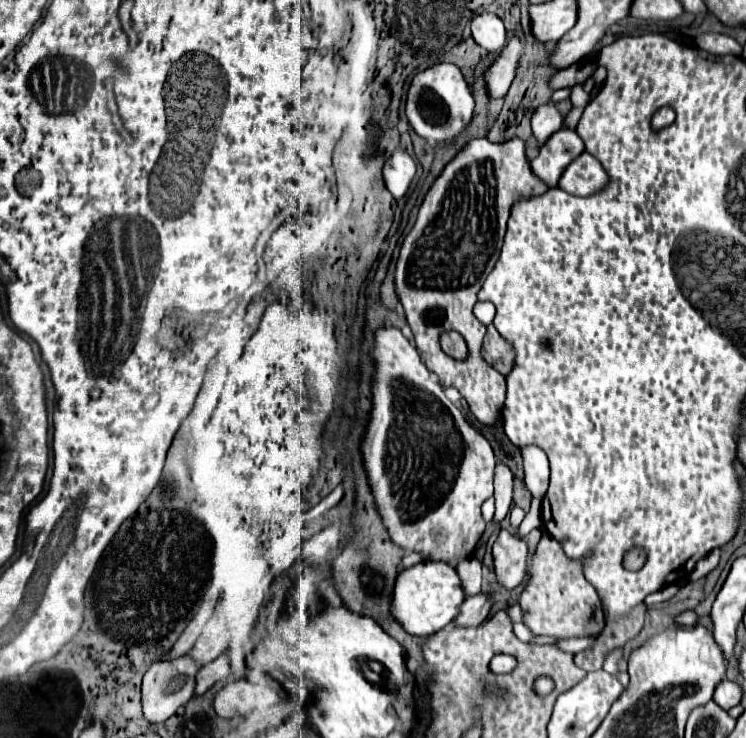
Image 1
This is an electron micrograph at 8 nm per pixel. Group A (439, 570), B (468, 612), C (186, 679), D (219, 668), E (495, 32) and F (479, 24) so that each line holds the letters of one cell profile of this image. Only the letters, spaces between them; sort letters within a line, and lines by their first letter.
A
B
C
D
E F

